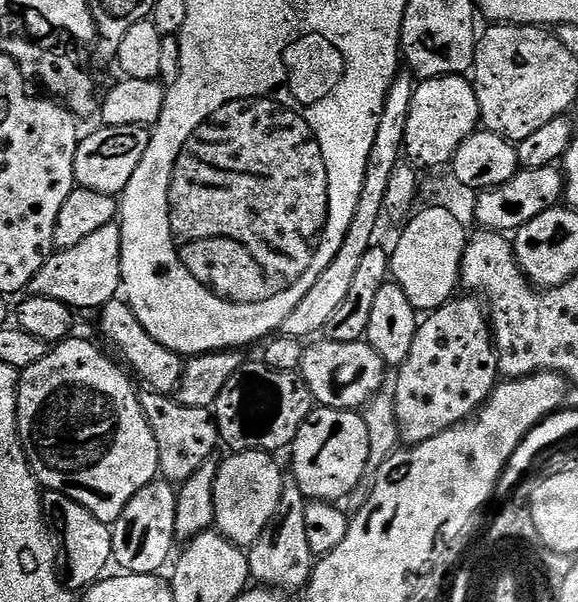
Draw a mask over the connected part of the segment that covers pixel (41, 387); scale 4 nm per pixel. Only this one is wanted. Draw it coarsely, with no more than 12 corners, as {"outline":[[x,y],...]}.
{"outline":[[62,339],[17,380],[45,491],[116,523],[159,475],[134,380]]}

